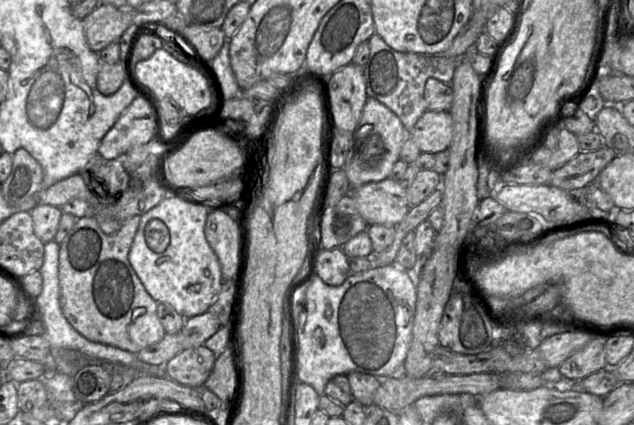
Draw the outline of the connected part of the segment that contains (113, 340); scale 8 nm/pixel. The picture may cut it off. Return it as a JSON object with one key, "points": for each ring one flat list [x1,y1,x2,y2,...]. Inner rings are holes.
{"points":[[141,216,129,219,115,234,107,235,94,217,79,218,60,243,58,277,60,306,70,325,86,339,137,354,158,343,166,332,157,315,158,303,150,296,129,262,129,251]]}

